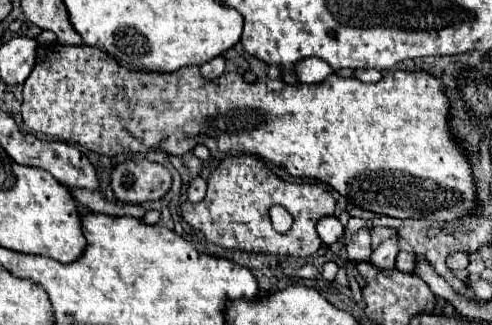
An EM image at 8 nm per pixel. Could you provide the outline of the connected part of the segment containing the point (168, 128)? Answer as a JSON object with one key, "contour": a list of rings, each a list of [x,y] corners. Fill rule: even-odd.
{"contour":[[[52,42],[38,46],[36,66],[24,82],[20,114],[30,130],[76,142],[104,156],[144,154],[148,150],[184,156],[198,144],[220,152],[250,152],[284,168],[290,176],[322,180],[352,204],[370,212],[458,222],[476,214],[476,182],[468,154],[450,132],[448,112],[450,100],[444,84],[423,70],[387,71],[376,84],[330,74],[320,84],[290,86],[268,76],[264,76],[264,82],[246,82],[236,72],[222,74],[220,82],[208,82],[200,76],[198,66],[170,74],[130,72],[100,48]]]}

